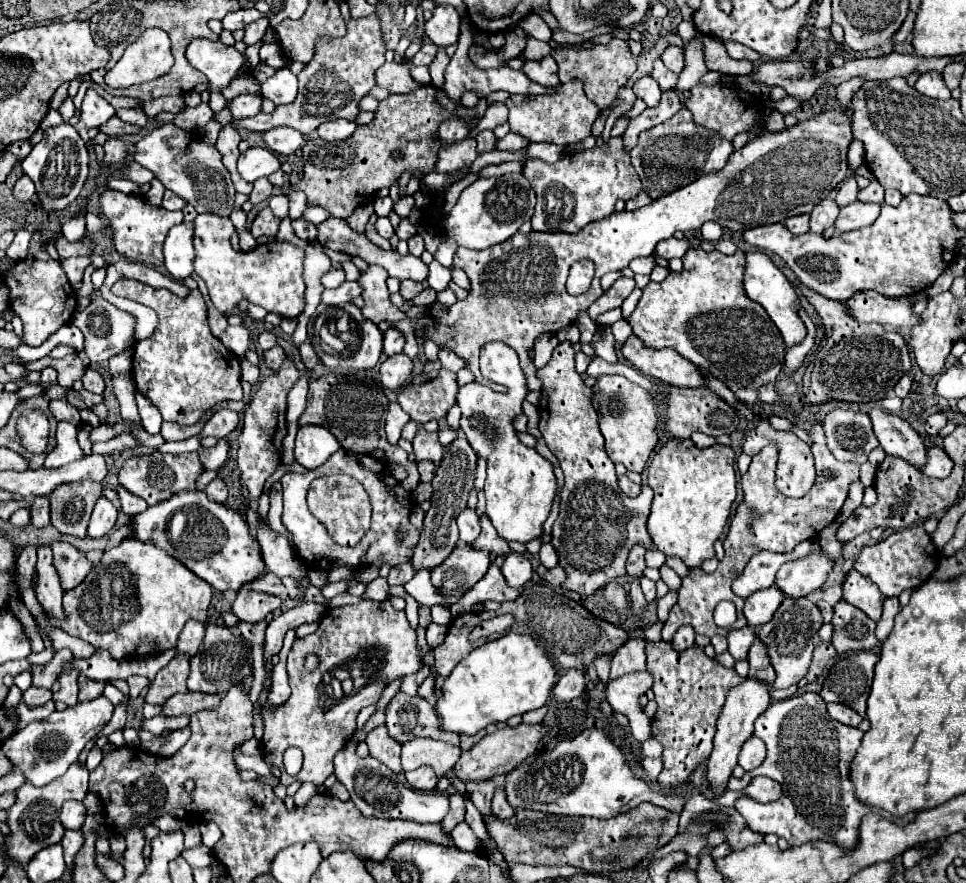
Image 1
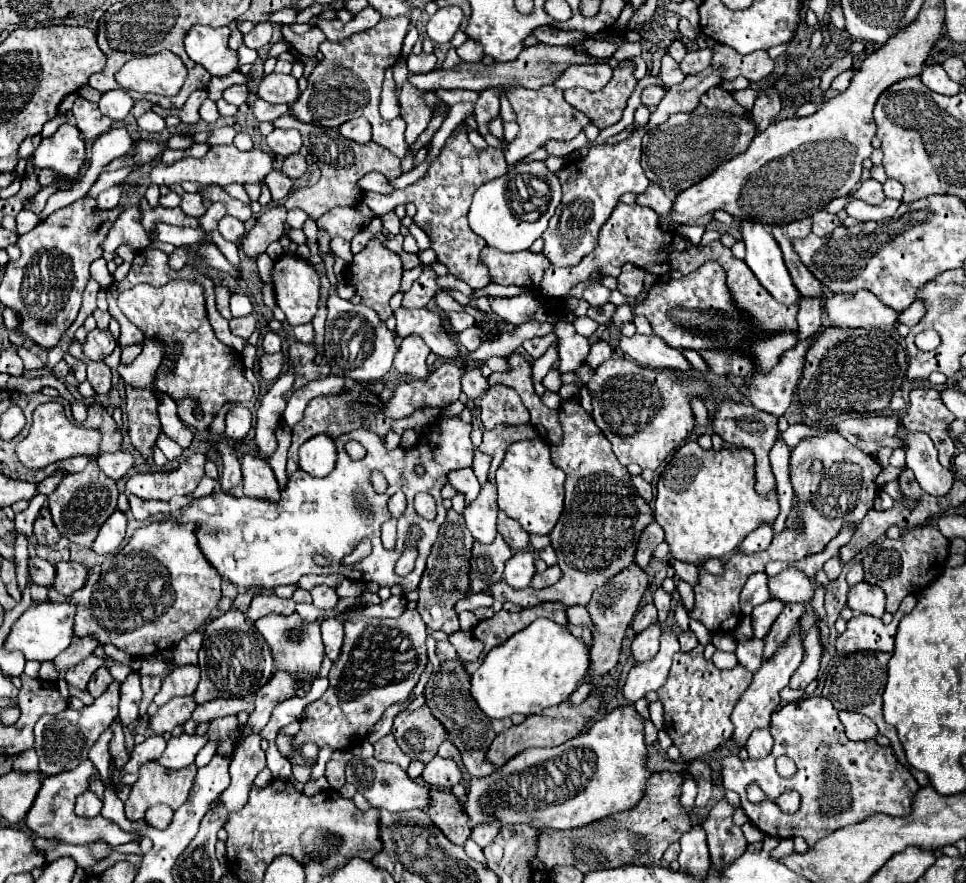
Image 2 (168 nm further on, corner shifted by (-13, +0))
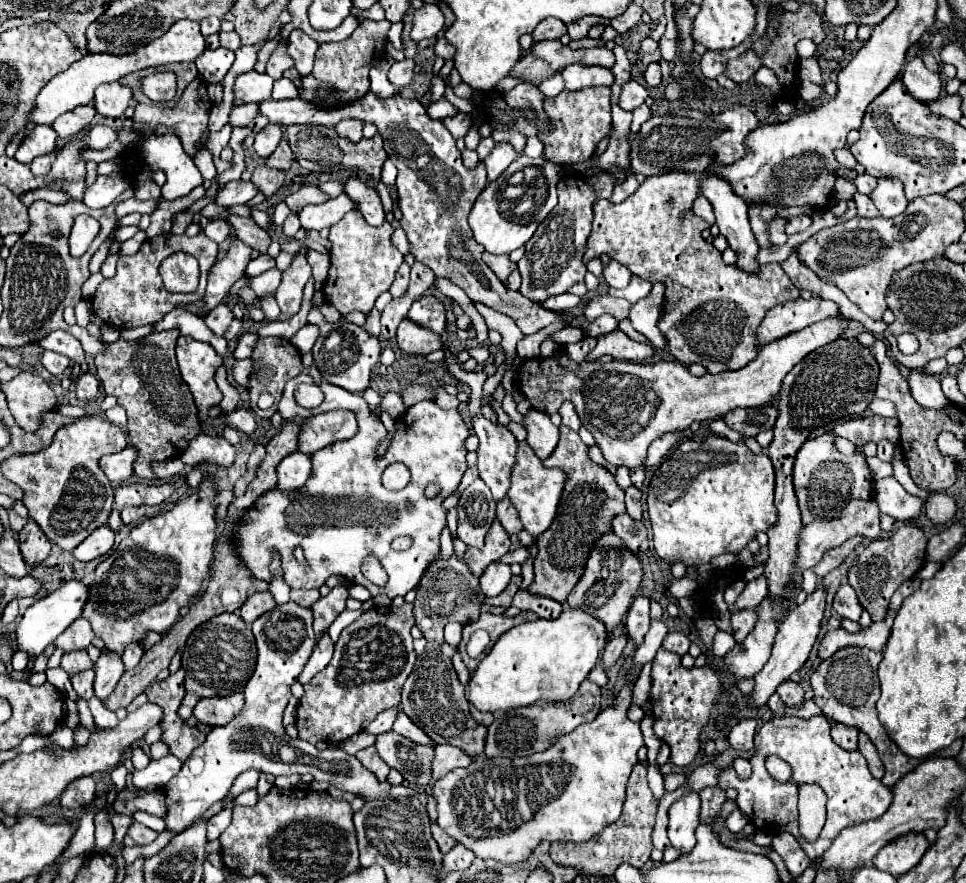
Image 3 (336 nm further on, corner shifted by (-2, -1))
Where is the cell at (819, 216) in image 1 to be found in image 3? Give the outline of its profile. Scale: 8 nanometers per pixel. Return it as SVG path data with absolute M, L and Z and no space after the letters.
M790 216L788 222L786 222L784 232L790 236L790 234L796 234L796 232L806 230L810 224L812 224L812 220L808 216Z

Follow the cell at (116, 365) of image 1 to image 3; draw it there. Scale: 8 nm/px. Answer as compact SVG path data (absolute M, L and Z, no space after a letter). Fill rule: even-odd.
M172 232L148 238L136 254L120 256L116 276L110 278L110 280L104 280L98 286L96 294L92 296L92 300L90 300L92 310L104 322L114 324L118 328L138 328L138 326L146 326L146 324L156 324L168 312L172 312L178 302L194 302L194 300L200 300L204 296L206 276L208 276L208 270L212 268L212 264L216 262L216 256L218 256L218 244L212 242L208 236L204 236L202 232L194 238L190 238L186 234L176 236ZM178 250L184 250L184 252L192 254L200 262L200 284L198 284L196 292L192 292L192 294L172 294L172 292L168 292L162 284L160 274L158 274L160 262L164 258L168 258L170 254L178 252Z

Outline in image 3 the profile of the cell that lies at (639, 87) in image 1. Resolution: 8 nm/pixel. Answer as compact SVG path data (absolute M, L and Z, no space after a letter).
M628 80L628 82L622 86L620 98L618 98L618 106L620 106L622 110L632 112L632 110L638 108L640 104L644 104L646 96L648 96L648 90L646 90L642 84L638 84L636 80Z

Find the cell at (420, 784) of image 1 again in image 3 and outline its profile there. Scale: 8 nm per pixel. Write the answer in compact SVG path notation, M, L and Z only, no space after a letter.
M438 744L436 746L436 758L432 762L432 772L434 772L434 780L440 780L442 776L446 776L450 770L460 768L460 766L470 766L474 762L474 758L462 750L458 750L452 744Z

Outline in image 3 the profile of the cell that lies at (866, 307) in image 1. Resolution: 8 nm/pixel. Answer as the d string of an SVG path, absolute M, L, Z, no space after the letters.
M812 296L810 300L798 298L776 304L772 310L768 310L768 314L764 316L764 320L756 330L756 346L764 346L772 340L778 340L786 334L792 334L796 330L802 330L814 322L820 322L836 314L838 306L818 296Z

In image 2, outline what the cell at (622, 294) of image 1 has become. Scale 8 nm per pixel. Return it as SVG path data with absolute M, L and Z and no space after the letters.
M633 269L633 271L629 271L629 273L621 273L621 275L617 277L617 281L619 281L617 289L619 289L625 297L635 299L635 297L641 295L641 291L643 291L643 271L641 271L641 269Z

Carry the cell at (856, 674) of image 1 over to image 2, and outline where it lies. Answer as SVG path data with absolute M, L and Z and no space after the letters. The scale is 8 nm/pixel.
M857 651L857 653L851 653L851 655L841 655L833 661L833 667L829 669L829 675L827 675L827 681L825 681L825 687L823 687L823 697L829 699L833 703L835 709L843 709L843 711L855 711L855 713L863 713L867 715L869 719L875 721L875 725L879 727L879 733L889 737L891 741L891 747L895 749L895 755L899 757L899 761L913 773L913 777L919 781L921 787L925 787L929 783L927 775L921 773L921 771L915 771L907 765L905 761L905 753L903 753L903 747L897 739L897 733L891 725L887 725L883 721L883 715L881 715L881 695L885 691L885 681L887 681L887 661L889 661L891 653L881 653L881 651Z

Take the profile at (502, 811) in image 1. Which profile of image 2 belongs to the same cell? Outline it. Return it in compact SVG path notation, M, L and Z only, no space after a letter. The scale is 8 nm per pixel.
M491 821L491 823L485 823L485 825L473 827L473 833L471 833L473 841L475 841L479 847L489 845L489 843L497 837L497 833L501 831L499 825L501 825L501 821Z

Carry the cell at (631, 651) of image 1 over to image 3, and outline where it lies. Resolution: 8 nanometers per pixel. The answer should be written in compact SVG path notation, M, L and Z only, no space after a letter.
M636 596L626 614L626 628L628 636L634 640L636 646L644 640L644 634L650 628L650 600L646 596Z

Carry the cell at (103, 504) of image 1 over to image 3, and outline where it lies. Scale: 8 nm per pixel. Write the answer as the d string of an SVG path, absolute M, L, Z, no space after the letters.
M100 526L100 530L94 530L80 546L76 546L76 550L72 550L72 554L76 560L88 562L106 556L112 544L114 544L114 532L108 526Z

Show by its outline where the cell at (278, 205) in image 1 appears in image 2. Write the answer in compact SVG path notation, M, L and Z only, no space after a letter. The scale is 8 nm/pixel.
M291 209L291 211L287 213L287 223L289 223L293 229L299 229L299 227L305 223L305 219L307 219L307 213L301 211L301 209Z

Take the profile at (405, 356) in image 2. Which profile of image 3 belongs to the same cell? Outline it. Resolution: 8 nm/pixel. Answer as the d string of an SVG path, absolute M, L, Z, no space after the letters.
M404 318L398 326L396 336L398 348L406 354L430 354L434 350L440 350L440 338L426 326L420 326L408 318Z

